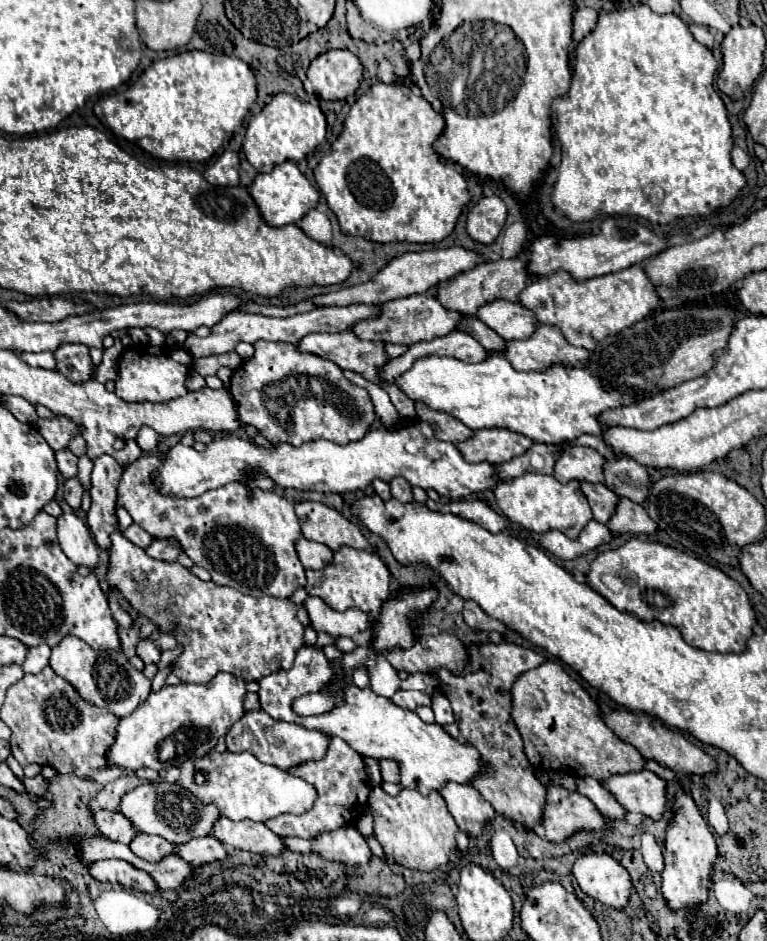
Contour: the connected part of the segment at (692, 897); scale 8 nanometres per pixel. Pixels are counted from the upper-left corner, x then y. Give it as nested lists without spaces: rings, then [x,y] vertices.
[[[681,792],[675,796],[675,816],[667,828],[665,840],[665,868],[663,868],[663,882],[661,894],[667,900],[667,906],[677,912],[683,908],[695,908],[705,904],[709,894],[709,876],[713,870],[713,862],[717,858],[717,842],[711,828],[701,818],[691,794]]]

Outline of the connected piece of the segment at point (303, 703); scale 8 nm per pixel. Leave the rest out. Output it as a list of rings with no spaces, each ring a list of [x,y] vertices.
[[[333,680],[331,684],[327,684],[327,688],[297,698],[291,708],[297,716],[323,714],[329,712],[331,708],[343,706],[343,692],[345,692],[345,680]]]

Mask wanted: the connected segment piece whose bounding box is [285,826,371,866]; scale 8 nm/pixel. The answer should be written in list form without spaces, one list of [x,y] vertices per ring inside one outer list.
[[[343,826],[335,832],[323,832],[323,836],[315,836],[315,840],[285,838],[285,844],[293,852],[313,852],[325,860],[341,862],[347,866],[367,864],[371,860],[371,850],[355,826]]]

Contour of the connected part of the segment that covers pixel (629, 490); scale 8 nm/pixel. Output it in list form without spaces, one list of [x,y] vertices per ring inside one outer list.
[[[633,458],[609,460],[605,464],[605,486],[617,496],[625,496],[637,504],[643,504],[649,494],[647,468]]]

